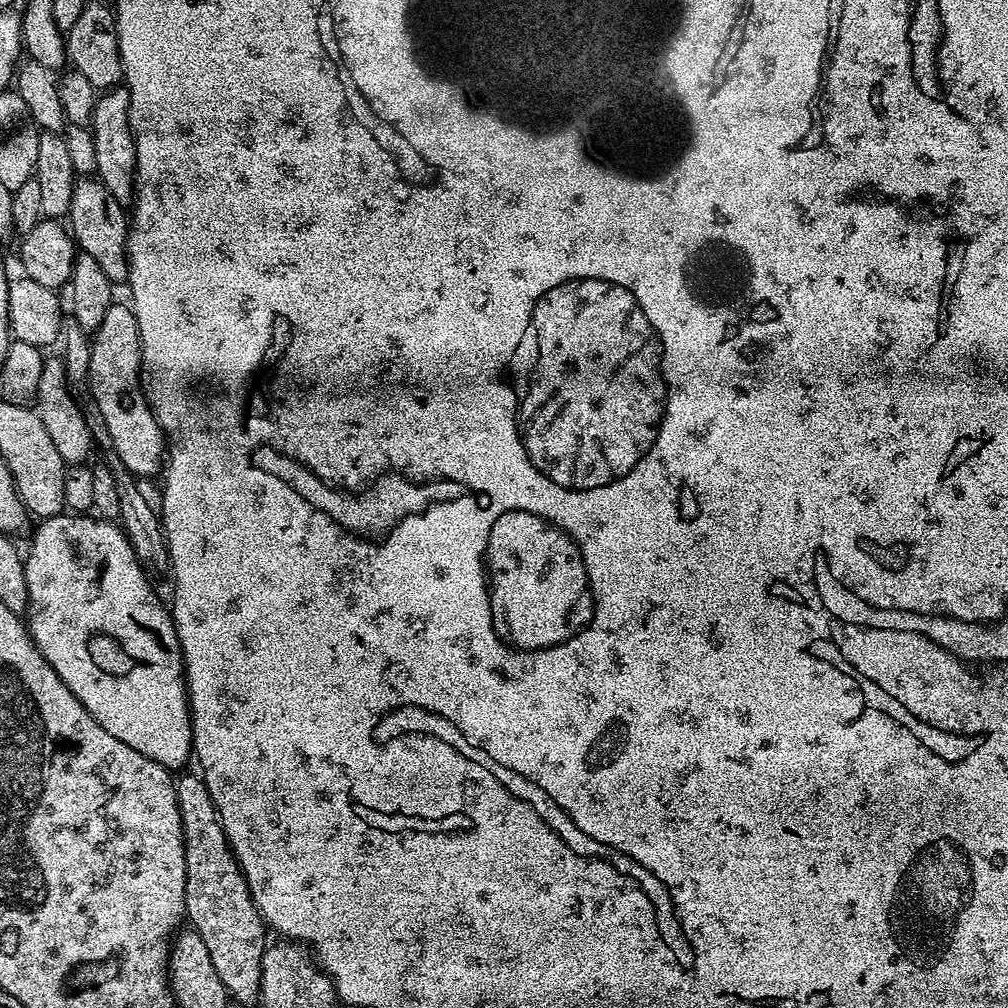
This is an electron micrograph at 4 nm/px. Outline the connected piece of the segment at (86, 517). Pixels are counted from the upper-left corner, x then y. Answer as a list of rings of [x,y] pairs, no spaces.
[[[61,514],[41,519],[32,536],[32,545],[24,556],[24,573],[26,574],[26,590],[28,591],[28,607],[26,609],[26,627],[28,635],[36,644],[41,654],[50,662],[50,666],[66,682],[66,686],[86,706],[86,710],[106,730],[106,734],[114,734],[118,742],[126,742],[130,750],[138,750],[138,754],[146,754],[154,762],[169,770],[180,770],[190,760],[192,751],[192,713],[188,707],[188,685],[184,679],[184,655],[180,653],[180,643],[176,637],[176,627],[172,625],[172,613],[162,601],[156,597],[152,584],[148,581],[149,573],[136,559],[126,533],[119,523],[97,518],[92,514]]]

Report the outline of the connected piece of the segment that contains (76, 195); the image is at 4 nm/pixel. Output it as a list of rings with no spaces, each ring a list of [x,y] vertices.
[[[90,176],[77,179],[72,187],[71,204],[68,207],[68,226],[73,240],[83,252],[90,254],[114,284],[127,279],[127,242],[130,222],[121,201],[114,199],[105,185]]]

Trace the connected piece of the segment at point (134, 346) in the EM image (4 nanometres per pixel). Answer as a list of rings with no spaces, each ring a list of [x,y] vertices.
[[[114,302],[106,310],[106,318],[102,318],[102,326],[98,326],[90,340],[91,352],[89,354],[88,392],[100,411],[100,420],[108,431],[108,440],[116,451],[116,456],[129,468],[131,475],[136,478],[152,476],[161,471],[166,460],[166,441],[164,431],[152,415],[148,401],[138,391],[138,377],[142,371],[140,363],[140,335],[138,322],[134,318],[131,307],[127,303]]]

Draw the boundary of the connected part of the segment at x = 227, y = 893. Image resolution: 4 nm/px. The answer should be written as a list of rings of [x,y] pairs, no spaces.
[[[181,773],[174,784],[186,854],[185,917],[202,938],[214,972],[229,997],[235,1003],[254,1002],[260,992],[261,960],[268,945],[268,927],[254,906],[244,872],[222,830],[210,792],[199,775],[186,773]]]

